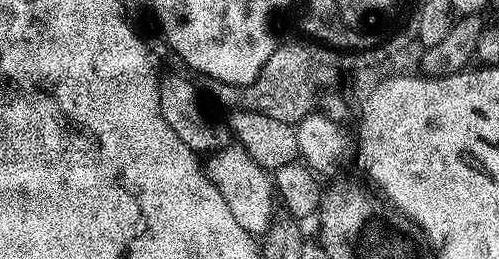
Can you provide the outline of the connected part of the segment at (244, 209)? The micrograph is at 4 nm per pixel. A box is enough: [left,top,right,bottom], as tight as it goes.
[204,142,276,237]

